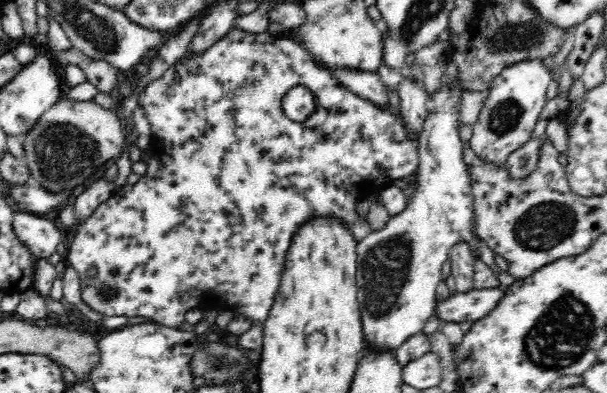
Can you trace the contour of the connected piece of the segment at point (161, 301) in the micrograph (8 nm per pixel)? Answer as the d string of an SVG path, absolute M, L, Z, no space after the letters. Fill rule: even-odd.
M232 28L228 34L203 53L184 59L183 63L177 62L174 66L170 66L160 78L148 82L146 88L142 88L136 93L136 102L137 106L143 109L151 130L151 143L146 150L149 157L146 174L133 185L126 185L120 190L115 190L111 197L100 204L81 225L76 225L74 240L64 259L64 264L74 267L80 277L82 300L92 310L96 310L106 317L146 316L160 325L177 327L180 322L184 322L186 311L198 308L226 309L250 319L250 328L236 336L236 341L242 348L256 351L257 348L263 346L263 324L274 304L285 269L286 255L298 229L315 218L334 217L336 221L340 221L342 225L348 227L354 241L359 243L373 231L373 228L367 219L356 211L356 205L370 194L375 194L381 188L390 186L397 179L412 179L418 170L418 140L412 139L406 133L402 117L396 118L388 107L382 111L369 100L350 92L334 74L318 67L302 47L284 35L274 36L266 31L249 33ZM298 85L311 90L319 103L316 111L308 117L304 124L290 122L282 112L282 96L290 88ZM89 268L98 268L96 278L88 278L86 272Z

